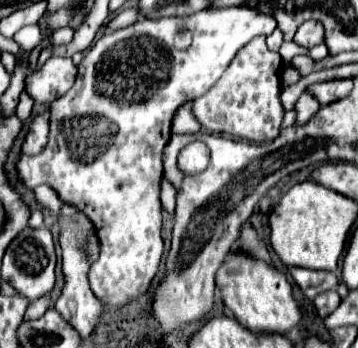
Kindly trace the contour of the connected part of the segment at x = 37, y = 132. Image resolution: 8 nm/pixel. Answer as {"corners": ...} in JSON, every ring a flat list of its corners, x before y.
{"corners":[[45,115,33,117,21,151,27,155,35,155,35,153,43,151,43,145,47,145,47,135,49,135,49,121,45,119]]}

